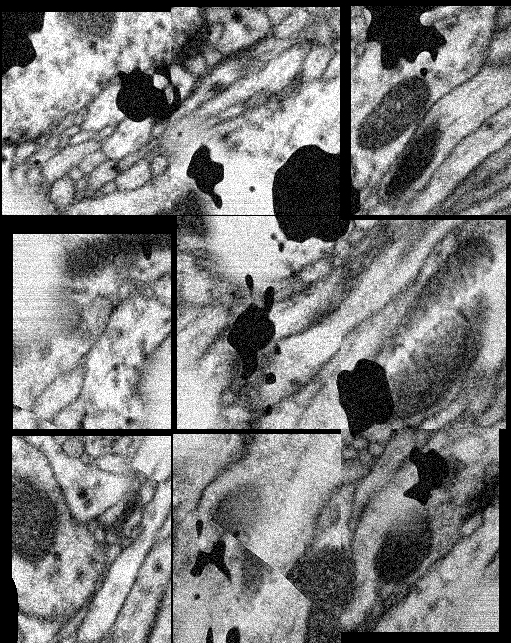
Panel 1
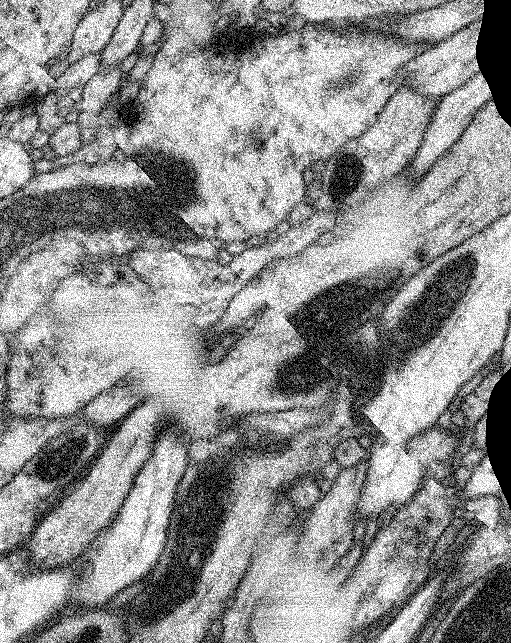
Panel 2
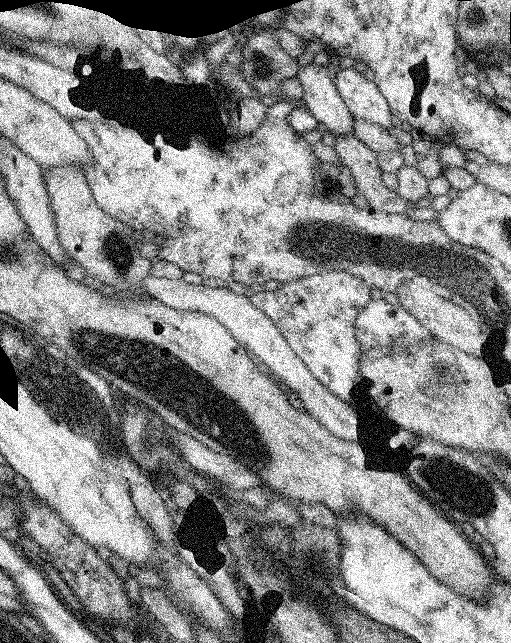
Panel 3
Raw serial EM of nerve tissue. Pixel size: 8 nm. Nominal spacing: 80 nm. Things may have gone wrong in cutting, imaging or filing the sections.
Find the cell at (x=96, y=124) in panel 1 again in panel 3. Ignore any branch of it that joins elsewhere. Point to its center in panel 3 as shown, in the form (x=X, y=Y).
(x=358, y=95)

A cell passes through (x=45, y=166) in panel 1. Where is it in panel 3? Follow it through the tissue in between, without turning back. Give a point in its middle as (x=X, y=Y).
(x=378, y=139)

